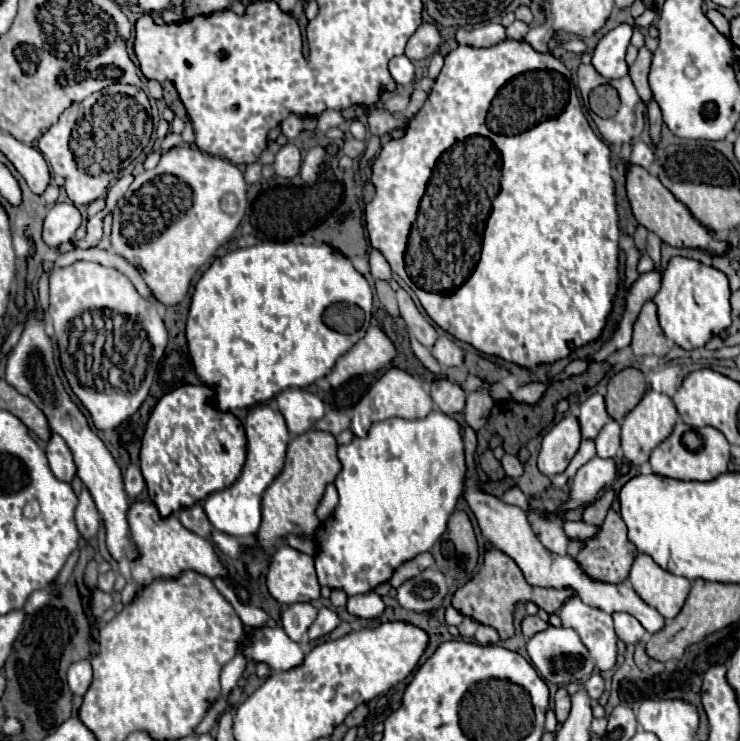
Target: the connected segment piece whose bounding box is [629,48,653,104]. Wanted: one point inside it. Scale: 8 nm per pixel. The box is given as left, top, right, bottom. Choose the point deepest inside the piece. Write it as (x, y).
(639, 71)

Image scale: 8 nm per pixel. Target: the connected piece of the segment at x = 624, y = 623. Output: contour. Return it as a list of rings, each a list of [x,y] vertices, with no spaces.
[[[615,612],[613,614],[613,622],[615,622],[615,632],[617,636],[627,642],[627,644],[637,644],[643,640],[645,636],[645,628],[639,624],[639,620],[635,620],[635,616],[625,614],[625,612]]]

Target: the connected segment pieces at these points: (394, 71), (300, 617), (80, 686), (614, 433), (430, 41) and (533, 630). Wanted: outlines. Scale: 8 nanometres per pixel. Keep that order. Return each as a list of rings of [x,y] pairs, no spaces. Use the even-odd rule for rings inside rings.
[[[403,54],[403,56],[395,56],[389,60],[389,72],[393,76],[393,80],[401,86],[405,84],[413,84],[415,80],[415,66],[413,62]]]
[[[291,604],[283,616],[281,616],[281,626],[287,632],[287,636],[295,642],[299,642],[305,654],[310,652],[311,647],[305,636],[309,626],[315,622],[317,610],[311,604]]]
[[[79,660],[75,664],[71,664],[69,672],[67,672],[67,680],[69,680],[69,688],[73,694],[83,696],[87,692],[87,688],[91,686],[93,680],[93,668],[89,660]]]
[[[609,420],[599,436],[595,438],[597,456],[599,458],[617,458],[619,452],[619,424],[615,420]]]
[[[423,22],[417,28],[417,32],[411,36],[411,40],[405,48],[405,54],[411,60],[425,60],[425,58],[431,58],[433,52],[437,52],[439,44],[441,44],[441,34],[439,34],[437,26]]]
[[[525,616],[521,622],[521,630],[523,630],[525,638],[531,638],[533,634],[537,634],[545,628],[547,628],[547,622],[543,622],[539,616]]]

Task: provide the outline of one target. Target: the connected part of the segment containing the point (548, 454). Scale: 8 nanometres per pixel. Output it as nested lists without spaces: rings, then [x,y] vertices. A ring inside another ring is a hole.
[[[565,416],[543,436],[539,462],[537,462],[541,474],[555,476],[565,472],[567,464],[579,450],[579,444],[581,444],[579,422],[575,416]]]

